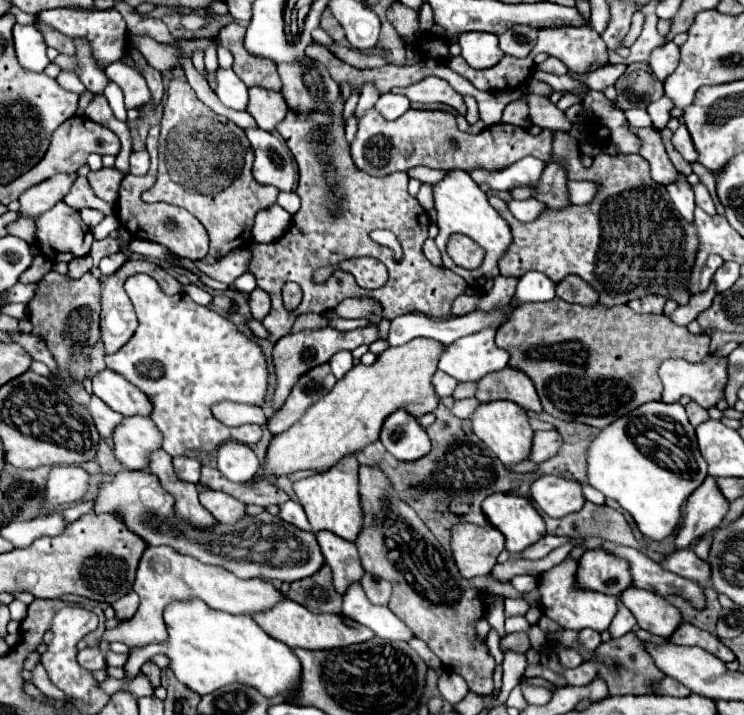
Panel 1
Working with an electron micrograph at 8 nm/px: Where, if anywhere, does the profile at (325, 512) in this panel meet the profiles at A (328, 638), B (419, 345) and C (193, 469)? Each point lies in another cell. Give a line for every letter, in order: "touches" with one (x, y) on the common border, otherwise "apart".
A: apart
B: touches (337, 462)
C: apart

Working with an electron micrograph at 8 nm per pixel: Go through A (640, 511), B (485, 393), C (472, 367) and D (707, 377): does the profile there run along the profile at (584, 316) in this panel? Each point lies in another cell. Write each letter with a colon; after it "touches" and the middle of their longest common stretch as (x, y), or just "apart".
A: touches (629, 412)
B: touches (532, 384)
C: touches (501, 348)
D: touches (675, 358)

